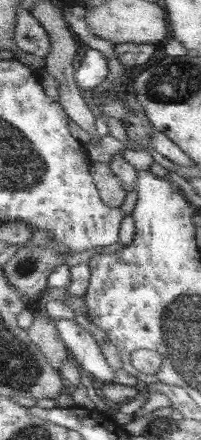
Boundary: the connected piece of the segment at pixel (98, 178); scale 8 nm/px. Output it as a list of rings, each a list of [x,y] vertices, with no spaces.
[[[92,162],[94,182],[101,194],[102,201],[111,208],[122,207],[129,194],[126,186],[122,184],[122,178],[114,174],[110,163]]]

